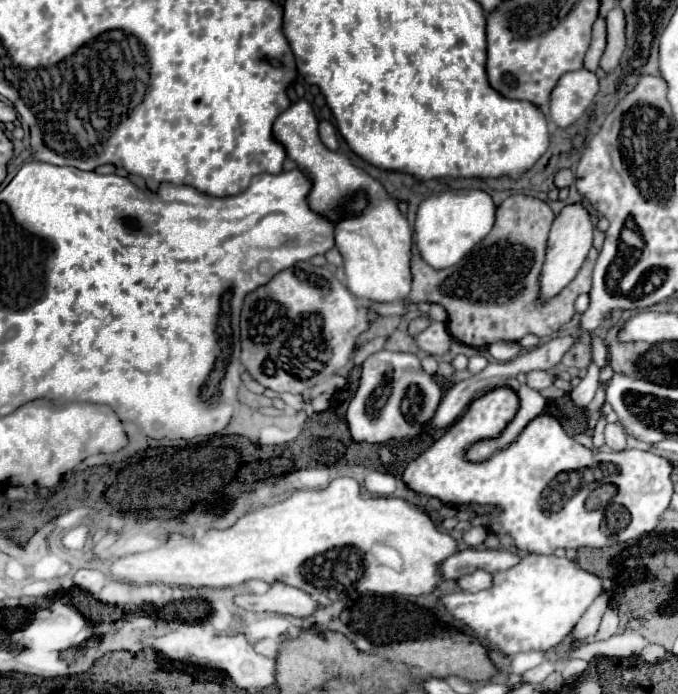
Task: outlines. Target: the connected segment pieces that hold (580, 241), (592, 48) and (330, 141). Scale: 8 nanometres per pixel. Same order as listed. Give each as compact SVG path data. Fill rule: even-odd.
M583 203L565 205L553 221L549 241L547 241L547 259L545 259L545 267L541 273L541 299L543 301L557 295L567 283L573 281L591 245L593 245L593 223L591 223L591 215L587 207Z
M599 17L593 25L593 39L589 45L589 51L585 55L585 69L597 71L599 69L599 59L605 49L605 21Z
M321 121L321 123L319 123L319 137L321 137L321 141L325 143L325 147L329 147L331 151L337 151L337 149L339 149L335 127L333 127L329 121Z

